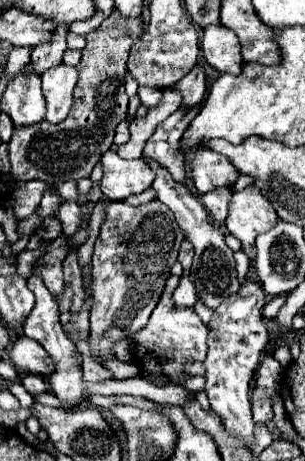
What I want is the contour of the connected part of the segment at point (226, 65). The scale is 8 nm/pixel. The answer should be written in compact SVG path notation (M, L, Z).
M209 25L203 29L203 57L219 73L239 75L243 67L241 47L237 35L223 25Z

